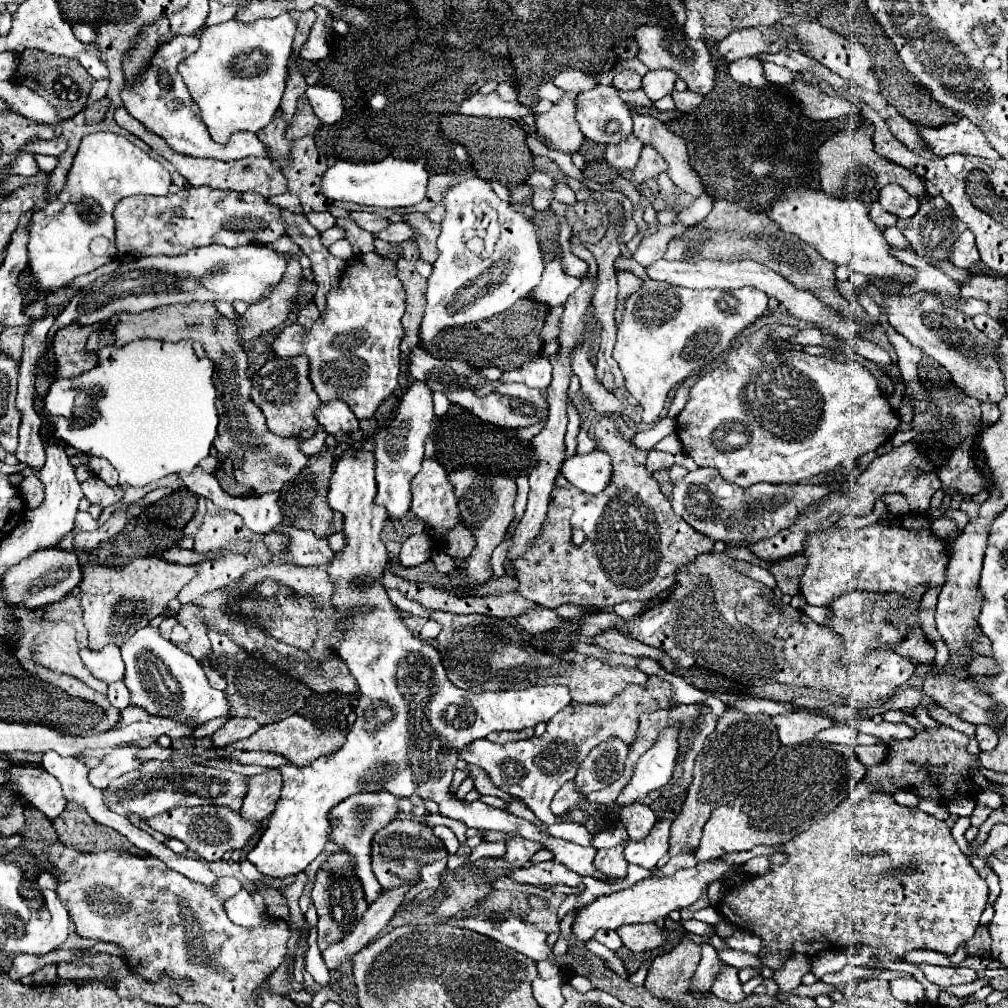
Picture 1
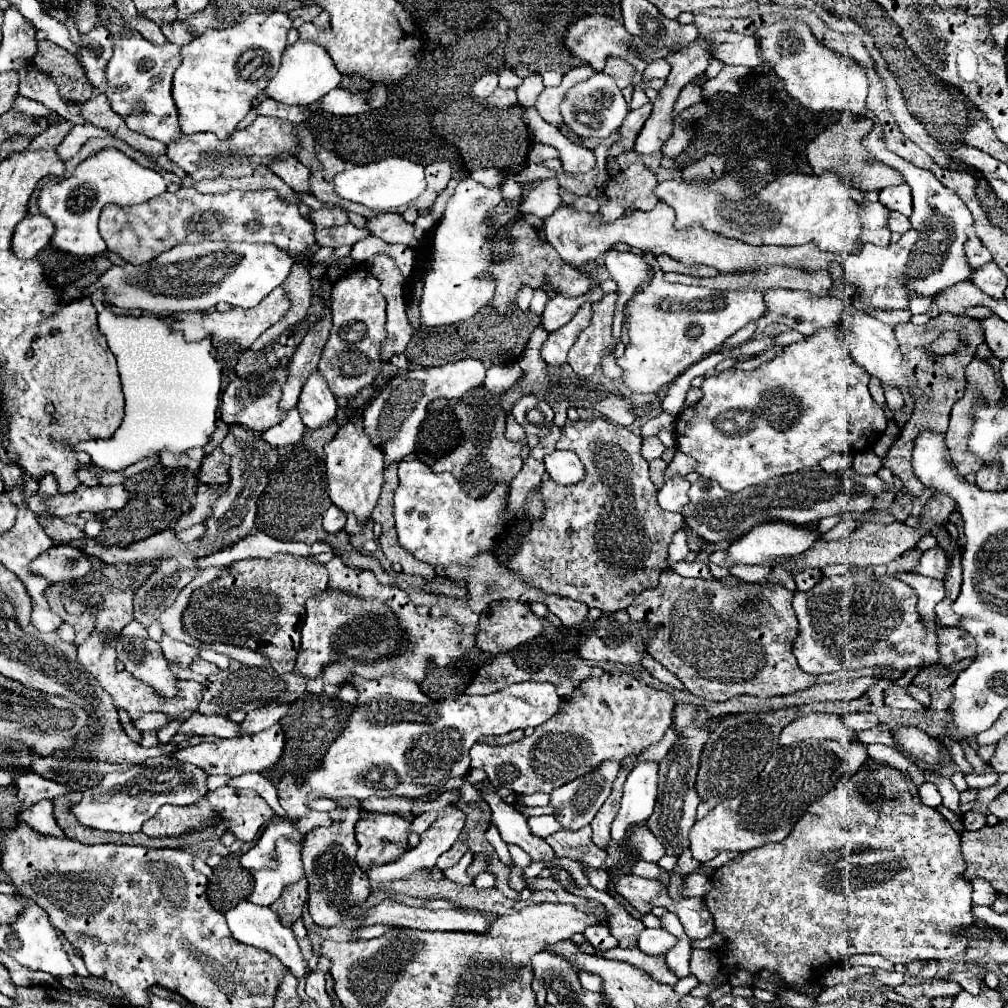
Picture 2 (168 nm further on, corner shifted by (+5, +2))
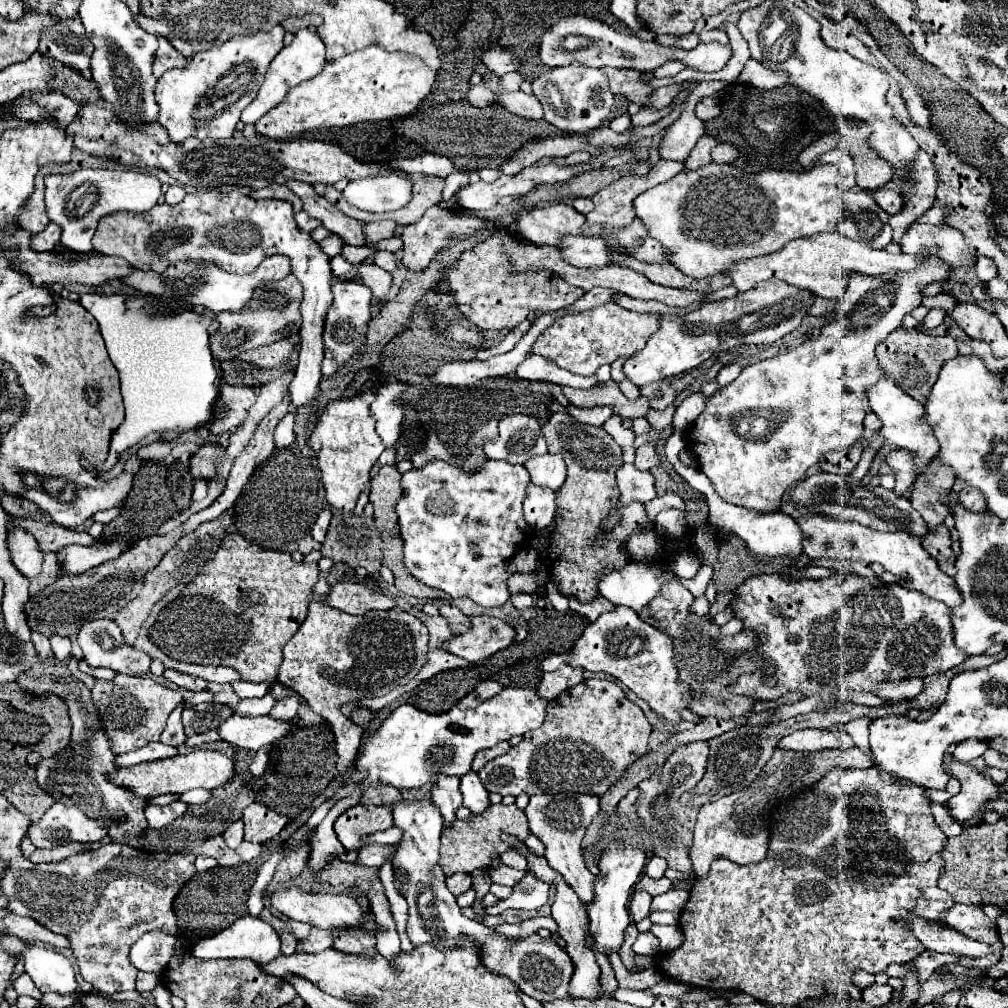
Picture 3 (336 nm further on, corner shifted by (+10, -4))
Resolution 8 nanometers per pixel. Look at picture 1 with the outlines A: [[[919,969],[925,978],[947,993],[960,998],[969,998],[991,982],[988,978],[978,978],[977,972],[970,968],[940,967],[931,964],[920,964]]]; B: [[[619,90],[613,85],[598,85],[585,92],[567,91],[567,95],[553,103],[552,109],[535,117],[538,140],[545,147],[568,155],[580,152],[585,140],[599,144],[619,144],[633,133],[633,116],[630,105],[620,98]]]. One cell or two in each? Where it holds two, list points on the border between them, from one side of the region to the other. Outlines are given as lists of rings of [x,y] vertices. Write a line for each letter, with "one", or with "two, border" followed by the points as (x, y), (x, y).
A: two, border (978, 979), (967, 983), (946, 985), (942, 989)
B: two, border (577, 93), (574, 99), (574, 117), (581, 133), (586, 139)

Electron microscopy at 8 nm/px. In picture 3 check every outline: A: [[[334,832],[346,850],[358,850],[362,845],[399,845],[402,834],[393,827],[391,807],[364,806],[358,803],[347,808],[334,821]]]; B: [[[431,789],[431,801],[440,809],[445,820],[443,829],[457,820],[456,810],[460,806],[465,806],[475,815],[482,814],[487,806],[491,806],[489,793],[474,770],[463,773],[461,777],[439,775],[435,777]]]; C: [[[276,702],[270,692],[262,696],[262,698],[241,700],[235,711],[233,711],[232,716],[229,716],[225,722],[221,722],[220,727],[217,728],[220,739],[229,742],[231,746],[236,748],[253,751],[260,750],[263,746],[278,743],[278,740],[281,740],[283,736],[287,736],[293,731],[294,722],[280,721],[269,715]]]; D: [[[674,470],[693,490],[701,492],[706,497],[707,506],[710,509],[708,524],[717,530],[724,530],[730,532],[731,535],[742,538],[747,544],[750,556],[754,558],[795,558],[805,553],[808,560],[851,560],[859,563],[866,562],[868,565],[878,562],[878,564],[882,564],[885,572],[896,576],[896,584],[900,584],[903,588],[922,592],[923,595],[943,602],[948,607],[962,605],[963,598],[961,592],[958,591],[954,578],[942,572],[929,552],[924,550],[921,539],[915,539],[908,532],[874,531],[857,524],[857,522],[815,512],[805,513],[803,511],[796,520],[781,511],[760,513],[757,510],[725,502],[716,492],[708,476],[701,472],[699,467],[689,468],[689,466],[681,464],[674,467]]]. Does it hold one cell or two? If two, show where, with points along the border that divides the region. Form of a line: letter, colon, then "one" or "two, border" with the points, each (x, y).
A: two, border (392, 827), (370, 833), (363, 840), (365, 843)
B: two, border (459, 777), (458, 787), (462, 805)
C: two, border (234, 711), (242, 715), (268, 715)
D: two, border (794, 521), (797, 523), (797, 528), (801, 534), (803, 552)

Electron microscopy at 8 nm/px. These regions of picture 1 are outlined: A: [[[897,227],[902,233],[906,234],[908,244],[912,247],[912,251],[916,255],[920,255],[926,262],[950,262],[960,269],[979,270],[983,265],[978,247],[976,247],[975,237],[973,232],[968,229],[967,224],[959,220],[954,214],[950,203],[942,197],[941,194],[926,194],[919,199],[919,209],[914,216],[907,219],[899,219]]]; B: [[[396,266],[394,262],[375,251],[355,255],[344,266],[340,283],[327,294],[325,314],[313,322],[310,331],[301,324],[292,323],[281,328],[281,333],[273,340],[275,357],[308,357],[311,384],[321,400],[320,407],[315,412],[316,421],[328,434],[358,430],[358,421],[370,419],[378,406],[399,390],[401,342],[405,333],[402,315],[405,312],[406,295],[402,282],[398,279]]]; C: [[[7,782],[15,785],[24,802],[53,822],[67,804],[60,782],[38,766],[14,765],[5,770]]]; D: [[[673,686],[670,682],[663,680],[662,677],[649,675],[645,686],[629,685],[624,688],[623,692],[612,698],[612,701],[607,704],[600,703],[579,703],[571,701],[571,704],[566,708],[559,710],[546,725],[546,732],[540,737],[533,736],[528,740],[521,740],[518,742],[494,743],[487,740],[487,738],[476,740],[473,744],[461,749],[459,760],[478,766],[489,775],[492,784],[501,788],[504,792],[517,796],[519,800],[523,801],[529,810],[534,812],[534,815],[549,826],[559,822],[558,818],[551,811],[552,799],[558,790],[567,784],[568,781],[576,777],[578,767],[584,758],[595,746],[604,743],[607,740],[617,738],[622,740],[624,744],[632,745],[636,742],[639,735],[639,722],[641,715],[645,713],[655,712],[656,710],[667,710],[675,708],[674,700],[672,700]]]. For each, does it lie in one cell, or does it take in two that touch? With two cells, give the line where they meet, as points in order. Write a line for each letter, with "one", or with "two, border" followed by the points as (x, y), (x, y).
A: two, border (967, 228), (952, 245), (948, 255), (949, 261)
B: two, border (321, 403), (332, 399), (341, 399), (359, 420)
C: one
D: one

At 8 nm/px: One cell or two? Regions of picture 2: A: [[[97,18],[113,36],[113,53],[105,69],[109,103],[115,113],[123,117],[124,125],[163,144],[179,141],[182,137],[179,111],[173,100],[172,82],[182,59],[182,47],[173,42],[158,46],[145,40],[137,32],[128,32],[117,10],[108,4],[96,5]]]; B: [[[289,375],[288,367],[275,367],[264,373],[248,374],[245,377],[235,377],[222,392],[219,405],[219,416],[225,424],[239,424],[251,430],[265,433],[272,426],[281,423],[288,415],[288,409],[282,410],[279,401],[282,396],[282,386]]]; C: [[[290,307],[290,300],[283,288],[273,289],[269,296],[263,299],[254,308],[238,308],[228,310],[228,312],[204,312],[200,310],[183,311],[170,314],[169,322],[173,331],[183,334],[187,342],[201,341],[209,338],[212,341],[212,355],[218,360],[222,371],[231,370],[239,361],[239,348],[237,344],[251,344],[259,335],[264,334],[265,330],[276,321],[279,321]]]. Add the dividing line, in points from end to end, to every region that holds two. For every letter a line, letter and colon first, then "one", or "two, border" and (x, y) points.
A: one
B: one
C: one

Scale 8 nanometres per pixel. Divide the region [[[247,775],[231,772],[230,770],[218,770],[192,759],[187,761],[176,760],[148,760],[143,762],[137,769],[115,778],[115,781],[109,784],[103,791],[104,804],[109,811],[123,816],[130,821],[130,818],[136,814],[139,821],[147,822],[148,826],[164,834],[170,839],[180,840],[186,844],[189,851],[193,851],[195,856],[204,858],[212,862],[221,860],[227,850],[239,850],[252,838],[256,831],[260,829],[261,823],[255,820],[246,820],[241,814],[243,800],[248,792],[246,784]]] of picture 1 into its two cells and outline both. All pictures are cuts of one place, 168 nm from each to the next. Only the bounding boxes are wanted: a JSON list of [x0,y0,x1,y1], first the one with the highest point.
[[103,759,248,821],[146,805,261,862]]

